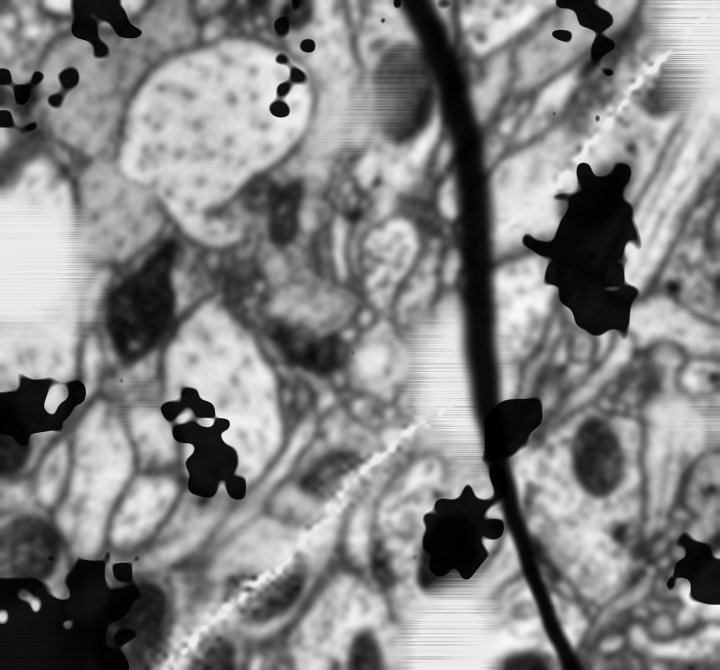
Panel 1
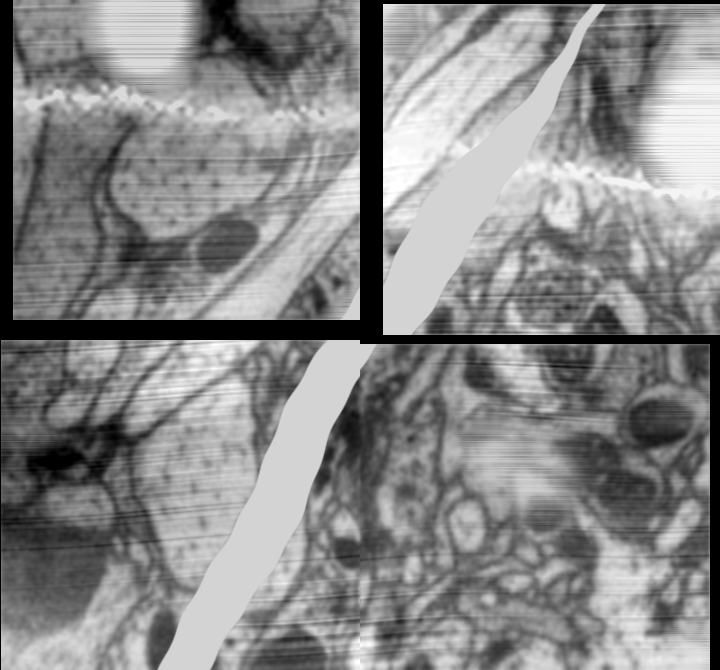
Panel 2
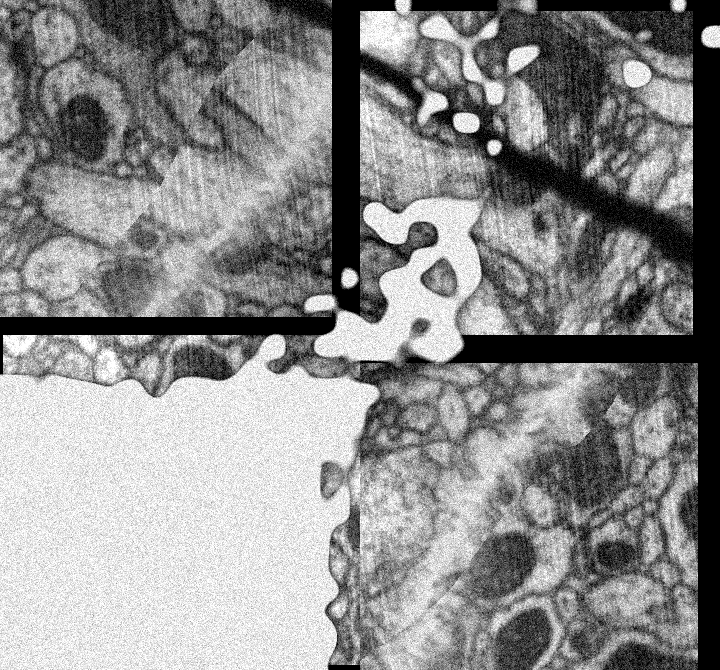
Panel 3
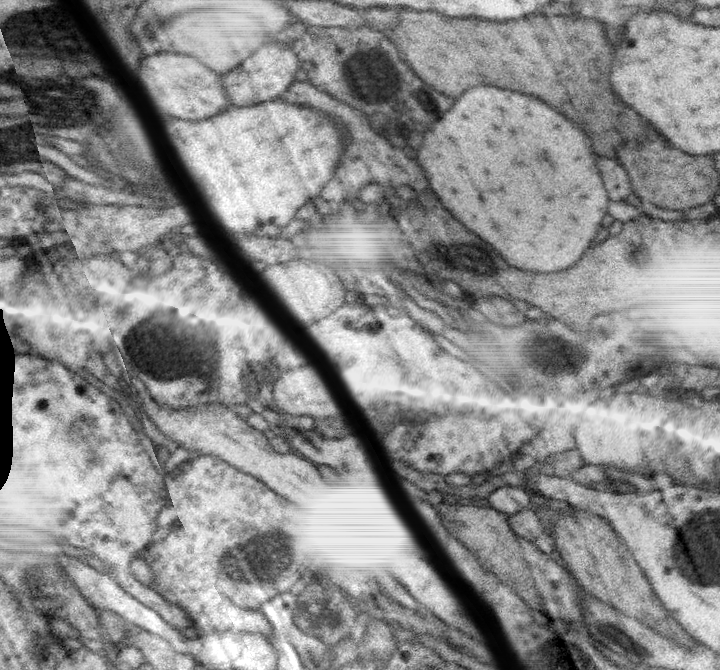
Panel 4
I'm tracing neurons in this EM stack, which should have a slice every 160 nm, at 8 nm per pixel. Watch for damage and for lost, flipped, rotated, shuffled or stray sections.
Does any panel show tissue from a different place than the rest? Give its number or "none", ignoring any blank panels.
3

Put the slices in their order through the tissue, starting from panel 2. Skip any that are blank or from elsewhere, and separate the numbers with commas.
2, 4, 1

